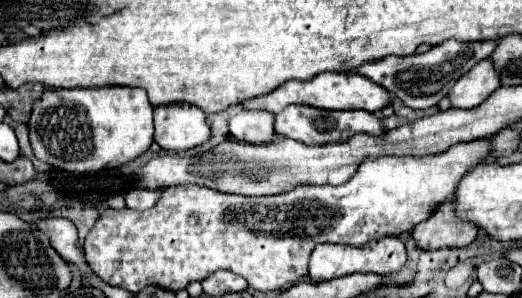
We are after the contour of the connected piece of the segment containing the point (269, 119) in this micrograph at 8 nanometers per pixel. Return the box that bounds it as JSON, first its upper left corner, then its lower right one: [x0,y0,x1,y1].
[229,110,275,144]

